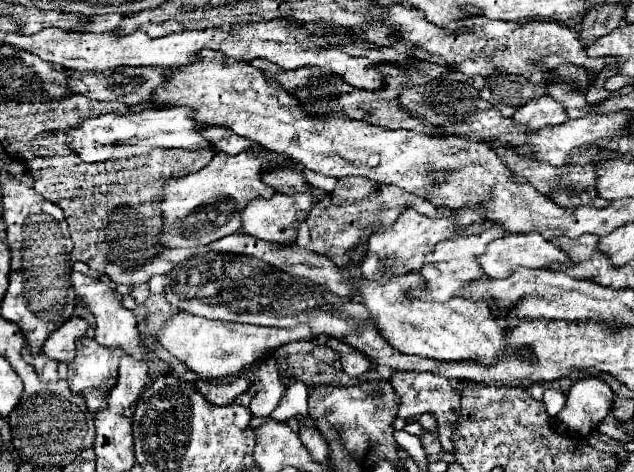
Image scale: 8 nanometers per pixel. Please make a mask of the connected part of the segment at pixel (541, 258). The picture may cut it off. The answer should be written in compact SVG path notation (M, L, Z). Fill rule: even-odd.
M506 233L504 237L498 237L486 247L486 251L478 257L478 263L488 277L496 277L496 279L506 279L516 265L540 269L540 267L548 267L550 263L562 263L572 267L566 253L560 253L560 249L554 247L550 241L546 241L540 233Z

